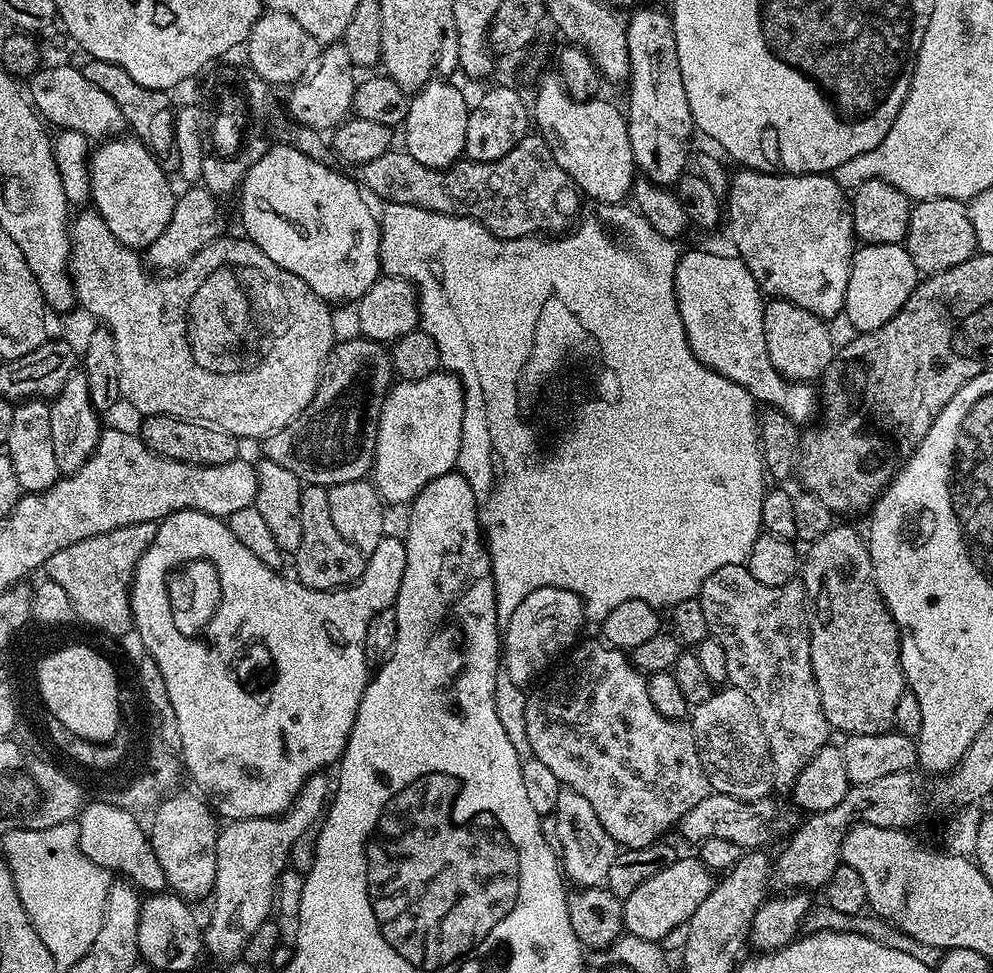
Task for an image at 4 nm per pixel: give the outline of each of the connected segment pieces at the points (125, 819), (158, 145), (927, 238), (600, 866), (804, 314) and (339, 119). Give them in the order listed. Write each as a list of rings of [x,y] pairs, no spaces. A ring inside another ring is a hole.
[[[105,800],[89,801],[81,807],[76,819],[79,830],[79,848],[95,865],[102,866],[109,872],[121,870],[137,889],[151,894],[163,891],[167,884],[162,866],[158,863],[147,831],[140,826],[141,822],[134,814]]]
[[[89,59],[88,65],[83,65],[82,70],[86,74],[89,82],[94,82],[98,90],[105,92],[109,98],[114,98],[114,103],[118,110],[122,110],[122,118],[125,125],[132,128],[131,135],[137,140],[141,140],[152,155],[159,160],[164,171],[172,174],[178,169],[178,150],[176,149],[176,135],[174,126],[176,125],[176,112],[172,108],[171,95],[168,92],[150,90],[146,86],[138,86],[122,66],[114,66],[114,62],[102,62],[101,60]]]
[[[950,198],[919,201],[910,214],[906,247],[920,274],[945,272],[977,255],[974,226],[970,224],[967,203]]]
[[[561,787],[558,794],[558,806],[554,813],[558,822],[558,856],[562,861],[562,871],[573,885],[582,888],[599,888],[607,885],[610,862],[614,862],[618,851],[615,840],[606,834],[606,826],[598,822],[598,814],[594,814],[594,806],[578,790]]]
[[[769,299],[764,306],[764,329],[766,330],[766,350],[770,362],[774,362],[774,370],[778,370],[778,374],[782,374],[784,379],[793,382],[819,381],[834,359],[832,332],[828,328],[831,327],[824,319],[810,314],[810,310],[802,310],[802,306],[794,306],[794,302]]]
[[[342,42],[327,45],[311,69],[291,85],[288,112],[296,119],[297,125],[305,128],[335,129],[349,119],[357,83],[358,72],[350,62],[350,53],[346,51],[346,46]]]

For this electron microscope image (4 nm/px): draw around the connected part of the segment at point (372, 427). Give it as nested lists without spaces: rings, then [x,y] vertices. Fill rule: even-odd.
[[[355,339],[333,343],[332,353],[324,363],[324,375],[310,406],[306,406],[300,417],[263,441],[263,455],[290,470],[301,485],[331,486],[362,480],[376,463],[380,411],[388,397],[388,389],[394,383],[392,357],[379,340]],[[331,420],[332,432],[323,436],[320,423],[328,424]]]

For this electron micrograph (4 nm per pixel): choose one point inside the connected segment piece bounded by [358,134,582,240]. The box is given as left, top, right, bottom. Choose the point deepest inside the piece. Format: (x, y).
(524, 193)

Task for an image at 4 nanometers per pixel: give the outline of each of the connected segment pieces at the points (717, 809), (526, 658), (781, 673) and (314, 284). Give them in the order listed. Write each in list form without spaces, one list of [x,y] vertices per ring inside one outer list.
[[[712,792],[690,814],[681,818],[678,832],[688,840],[699,842],[701,840],[725,840],[734,842],[741,850],[760,850],[764,843],[772,836],[776,828],[776,804],[772,798],[763,800],[739,800],[721,792]]]
[[[554,586],[526,594],[502,628],[502,670],[510,682],[521,686],[539,681],[581,639],[584,624],[584,603],[578,594]]]
[[[731,564],[730,566],[722,566],[722,570],[714,570],[714,574],[710,574],[710,578],[706,578],[706,582],[702,582],[702,590],[699,597],[702,606],[702,614],[706,614],[706,626],[708,627],[708,635],[711,639],[718,642],[718,646],[722,646],[723,652],[726,653],[726,670],[731,687],[742,690],[742,694],[746,694],[750,698],[750,702],[754,706],[754,710],[760,719],[760,725],[764,727],[766,734],[766,742],[770,746],[770,758],[772,759],[772,771],[774,773],[774,784],[777,789],[791,789],[792,784],[798,778],[798,774],[802,770],[802,766],[806,766],[806,762],[810,758],[814,758],[814,754],[825,744],[829,743],[830,725],[826,714],[822,710],[822,702],[818,694],[818,686],[814,678],[814,670],[812,669],[812,659],[810,658],[810,620],[806,615],[806,593],[803,583],[799,579],[792,580],[788,584],[782,586],[762,586],[762,582],[758,582],[758,578],[754,578],[754,574],[750,574],[744,564]]]
[[[285,142],[277,148],[269,147],[261,156],[253,161],[245,173],[243,183],[238,189],[238,197],[240,196],[240,220],[244,223],[247,239],[258,246],[258,250],[262,250],[262,254],[266,254],[266,258],[270,258],[270,262],[274,262],[278,266],[282,266],[282,270],[286,270],[290,274],[294,274],[298,278],[302,278],[302,282],[306,282],[306,286],[310,286],[310,290],[314,290],[314,294],[318,294],[329,305],[348,304],[358,301],[362,298],[362,294],[366,294],[366,290],[370,290],[370,286],[374,286],[374,282],[380,279],[382,275],[382,265],[380,262],[380,221],[377,213],[372,213],[370,205],[364,201],[365,193],[362,191],[361,185],[355,179],[352,180],[348,176],[343,176],[340,172],[335,172],[335,167],[323,164],[320,160],[310,158],[306,154],[302,154],[302,150],[293,146],[291,143]]]

